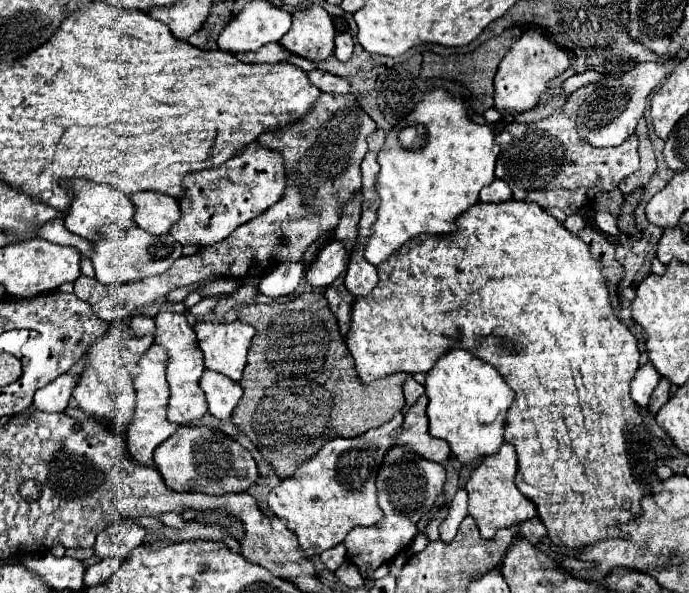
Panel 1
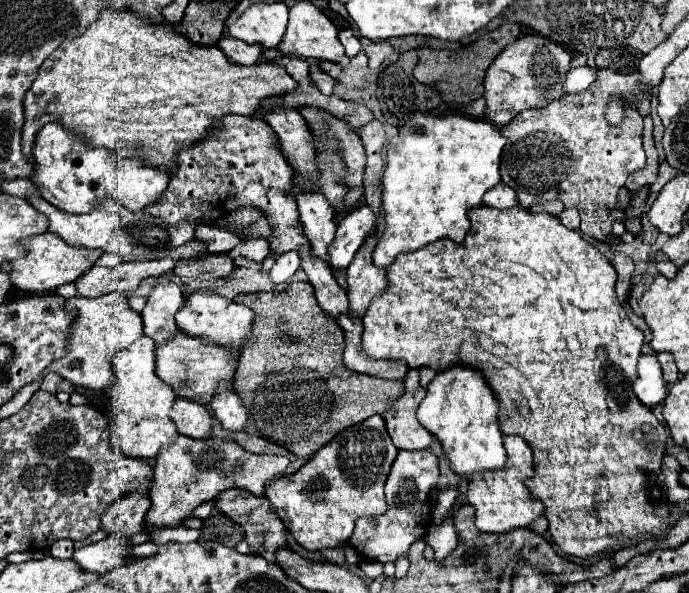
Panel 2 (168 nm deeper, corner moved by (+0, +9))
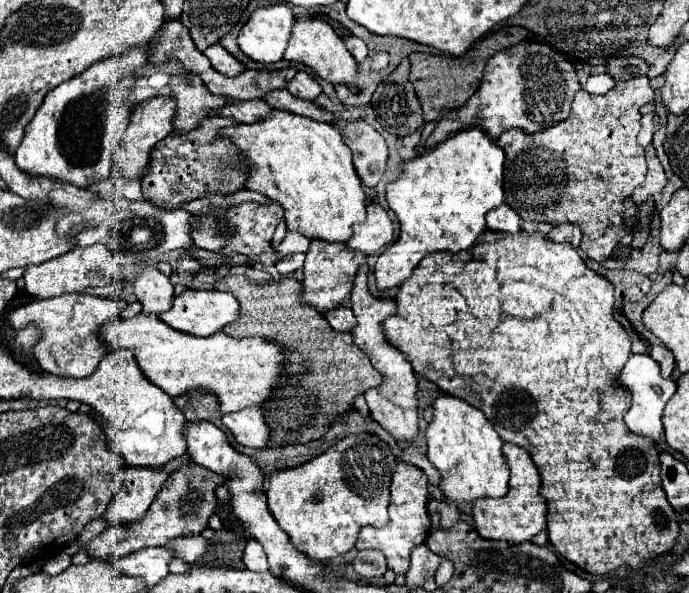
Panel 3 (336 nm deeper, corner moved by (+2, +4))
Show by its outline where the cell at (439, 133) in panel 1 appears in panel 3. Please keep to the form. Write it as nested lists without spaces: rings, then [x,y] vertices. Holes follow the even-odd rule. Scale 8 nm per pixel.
[[[478,127],[402,163],[400,177],[386,189],[388,205],[400,221],[400,237],[376,261],[378,291],[402,285],[428,253],[470,249],[486,231],[486,213],[504,203],[502,175],[504,151]]]

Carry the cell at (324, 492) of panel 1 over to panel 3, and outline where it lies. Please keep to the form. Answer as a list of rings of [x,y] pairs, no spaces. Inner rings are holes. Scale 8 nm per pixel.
[[[348,435],[298,467],[274,471],[266,489],[268,507],[298,551],[328,561],[348,553],[362,527],[384,527],[388,523],[386,507],[394,469],[396,457],[378,435]]]

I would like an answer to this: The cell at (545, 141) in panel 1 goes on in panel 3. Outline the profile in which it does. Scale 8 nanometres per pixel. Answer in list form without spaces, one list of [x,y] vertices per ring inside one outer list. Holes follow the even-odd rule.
[[[634,77],[630,81],[618,81],[614,89],[610,89],[606,95],[590,95],[586,91],[578,91],[576,97],[574,97],[574,103],[572,103],[572,111],[570,111],[570,117],[562,123],[558,123],[556,127],[550,127],[548,131],[542,131],[542,133],[534,133],[534,135],[526,135],[524,131],[520,129],[510,129],[506,131],[504,135],[498,137],[498,147],[504,149],[506,153],[506,163],[504,163],[504,195],[506,195],[506,203],[524,219],[524,221],[536,221],[536,223],[552,223],[552,225],[560,225],[560,223],[572,223],[576,227],[580,227],[582,231],[582,245],[580,249],[588,255],[588,259],[592,261],[598,261],[598,263],[604,263],[614,247],[622,241],[622,237],[628,233],[628,227],[624,225],[624,217],[622,217],[622,209],[624,209],[624,199],[628,199],[632,195],[632,191],[644,183],[644,177],[646,177],[646,159],[644,159],[644,149],[638,147],[638,133],[640,133],[640,109],[644,105],[648,105],[650,101],[654,101],[656,93],[654,89],[648,85],[648,77]]]

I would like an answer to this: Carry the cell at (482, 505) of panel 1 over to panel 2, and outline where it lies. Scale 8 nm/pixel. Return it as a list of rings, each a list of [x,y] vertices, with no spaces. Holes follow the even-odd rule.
[[[504,436],[504,448],[508,452],[506,470],[494,470],[478,474],[470,480],[466,498],[476,508],[476,526],[482,532],[508,532],[514,528],[526,528],[530,522],[542,516],[542,502],[532,500],[524,480],[532,474],[532,450],[520,436]]]

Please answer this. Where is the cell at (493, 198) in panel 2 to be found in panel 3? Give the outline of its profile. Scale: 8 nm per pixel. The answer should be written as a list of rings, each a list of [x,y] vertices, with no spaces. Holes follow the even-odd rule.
[[[508,205],[492,209],[486,215],[486,221],[488,221],[488,229],[498,233],[518,233],[522,229],[522,219]]]

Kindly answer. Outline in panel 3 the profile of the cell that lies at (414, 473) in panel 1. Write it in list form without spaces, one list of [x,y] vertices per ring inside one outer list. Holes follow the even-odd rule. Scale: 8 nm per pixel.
[[[400,461],[390,485],[390,505],[388,505],[390,521],[382,529],[364,527],[358,535],[356,549],[378,549],[386,555],[390,569],[394,569],[396,573],[406,573],[410,567],[410,551],[416,545],[424,543],[430,533],[430,517],[426,511],[426,501],[428,501],[426,485],[428,479],[424,471]]]

